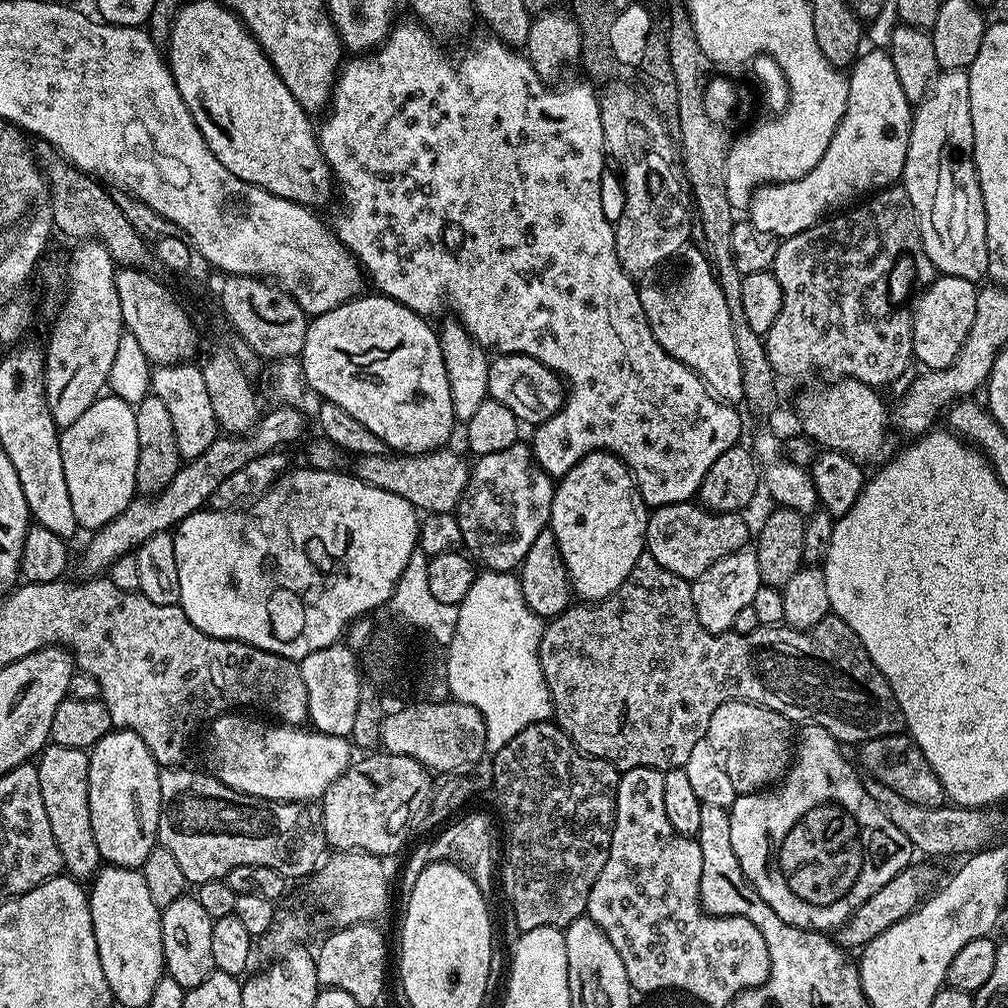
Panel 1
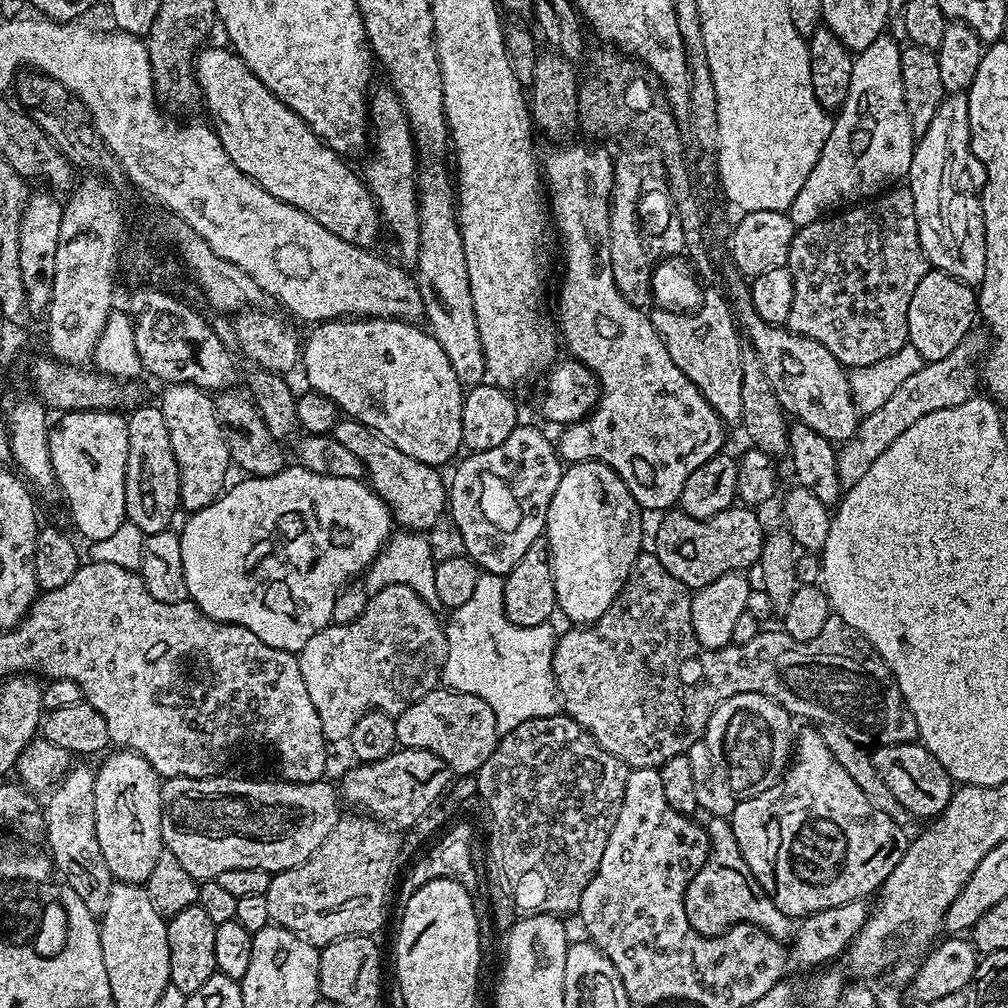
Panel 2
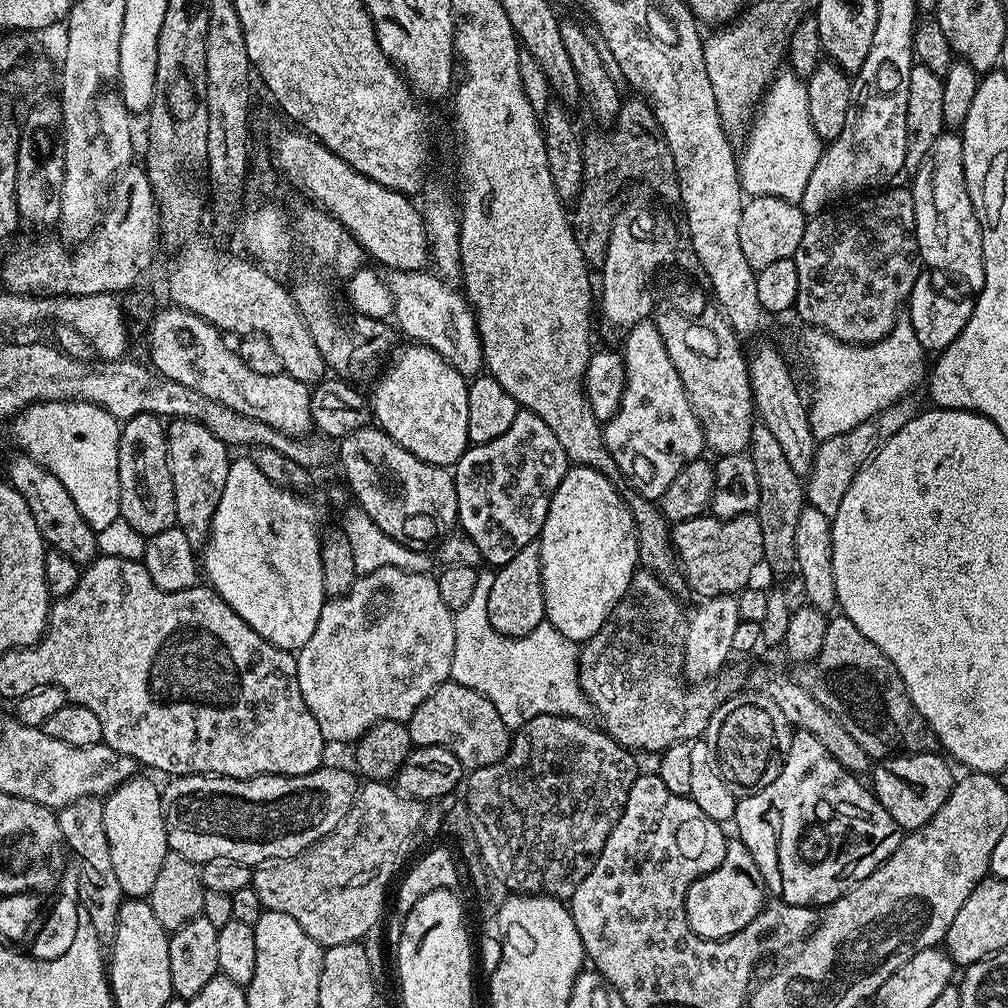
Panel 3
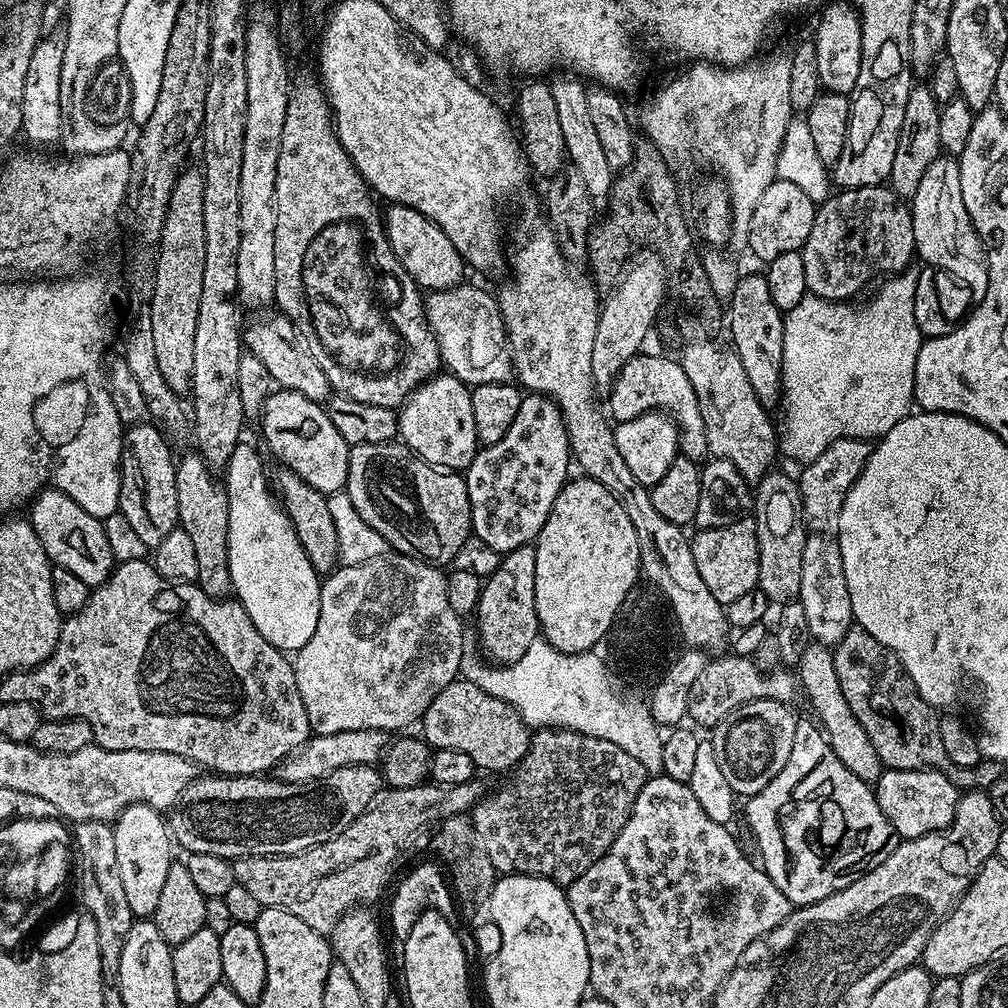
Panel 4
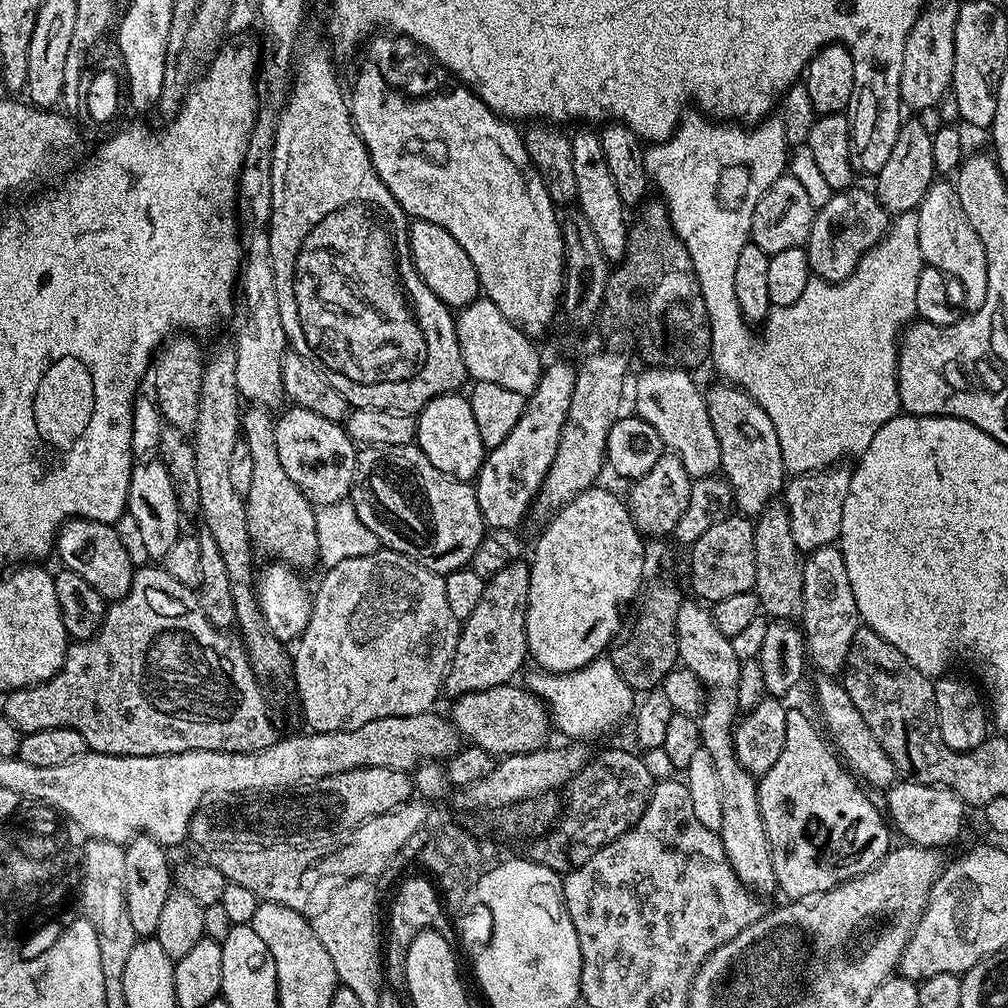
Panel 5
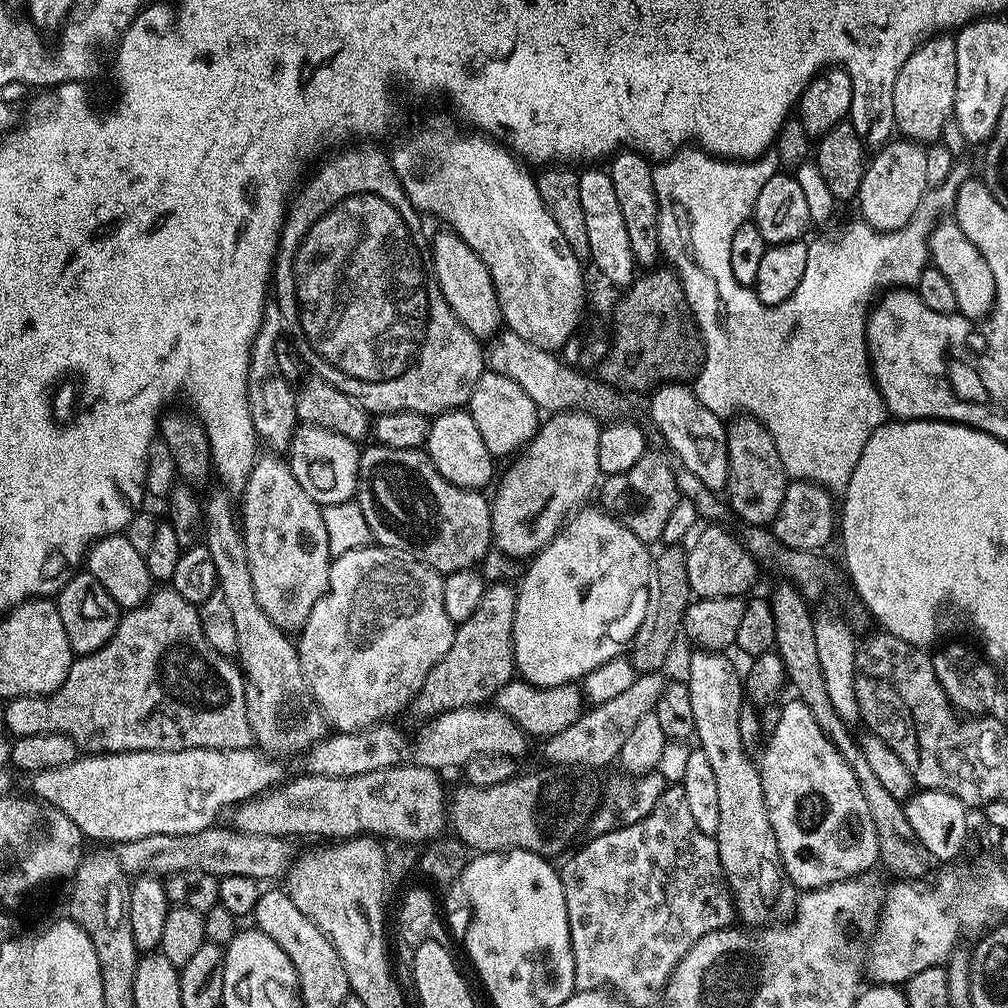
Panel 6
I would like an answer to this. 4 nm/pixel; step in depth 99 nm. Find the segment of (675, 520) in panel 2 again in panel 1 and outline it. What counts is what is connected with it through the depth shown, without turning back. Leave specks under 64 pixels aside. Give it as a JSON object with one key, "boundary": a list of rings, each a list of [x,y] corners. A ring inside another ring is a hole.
{"boundary":[[[696,502],[667,504],[651,509],[644,539],[646,551],[666,570],[678,574],[684,580],[694,581],[714,562],[734,554],[749,543],[748,524],[740,512],[709,512]]]}

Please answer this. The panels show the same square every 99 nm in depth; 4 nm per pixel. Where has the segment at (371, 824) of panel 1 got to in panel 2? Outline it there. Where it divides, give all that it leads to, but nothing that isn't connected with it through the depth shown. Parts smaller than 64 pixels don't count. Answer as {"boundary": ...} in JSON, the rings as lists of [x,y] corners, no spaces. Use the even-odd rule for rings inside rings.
{"boundary":[[[397,747],[386,758],[378,758],[369,764],[360,762],[355,766],[357,768],[350,769],[338,780],[343,803],[353,804],[356,807],[353,809],[400,830],[409,829],[418,818],[422,818],[427,808],[447,792],[454,780],[452,769],[438,758],[438,754],[430,754],[430,750]]]}

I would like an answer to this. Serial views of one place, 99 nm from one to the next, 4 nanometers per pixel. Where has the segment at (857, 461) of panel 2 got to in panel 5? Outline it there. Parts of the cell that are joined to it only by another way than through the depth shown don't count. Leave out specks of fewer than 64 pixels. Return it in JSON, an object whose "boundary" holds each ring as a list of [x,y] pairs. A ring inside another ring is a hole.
{"boundary":[[[833,466],[820,472],[801,472],[793,475],[784,485],[782,503],[787,506],[790,514],[790,532],[794,534],[794,543],[802,553],[813,552],[819,548],[835,545],[840,539],[842,530],[842,506],[846,506],[846,494],[850,490],[852,468],[848,466]]]}

